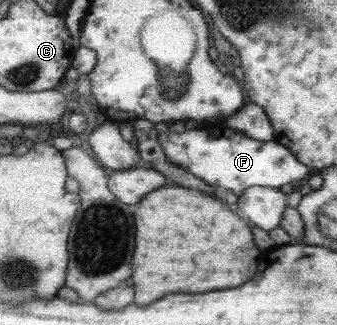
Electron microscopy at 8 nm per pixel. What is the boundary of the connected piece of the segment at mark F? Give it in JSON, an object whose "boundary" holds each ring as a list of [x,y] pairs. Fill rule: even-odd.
{"boundary":[[[187,129],[183,132],[164,132],[153,134],[153,141],[159,144],[166,160],[198,177],[206,185],[218,185],[239,196],[247,187],[260,186],[279,188],[286,183],[299,181],[306,177],[309,167],[297,160],[283,144],[275,141],[263,142],[250,139],[230,129],[224,130],[220,137],[209,136],[209,131]]]}

